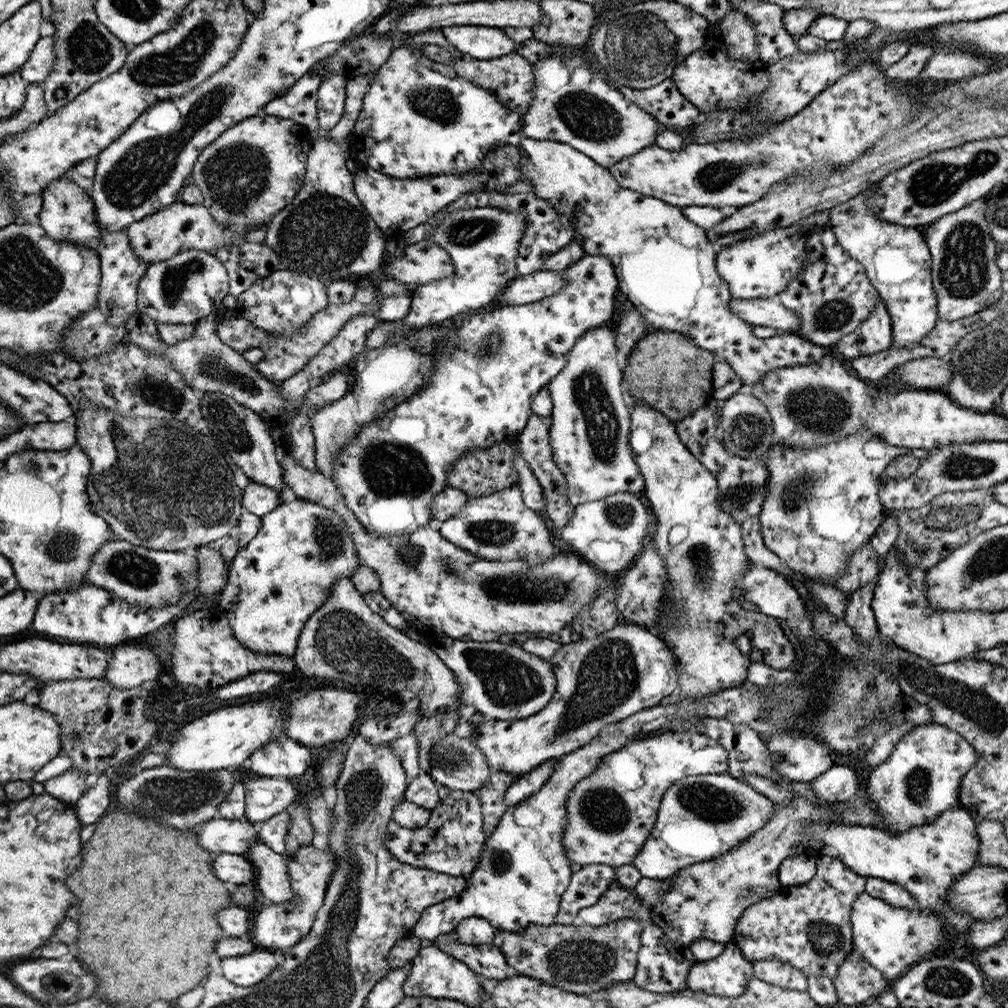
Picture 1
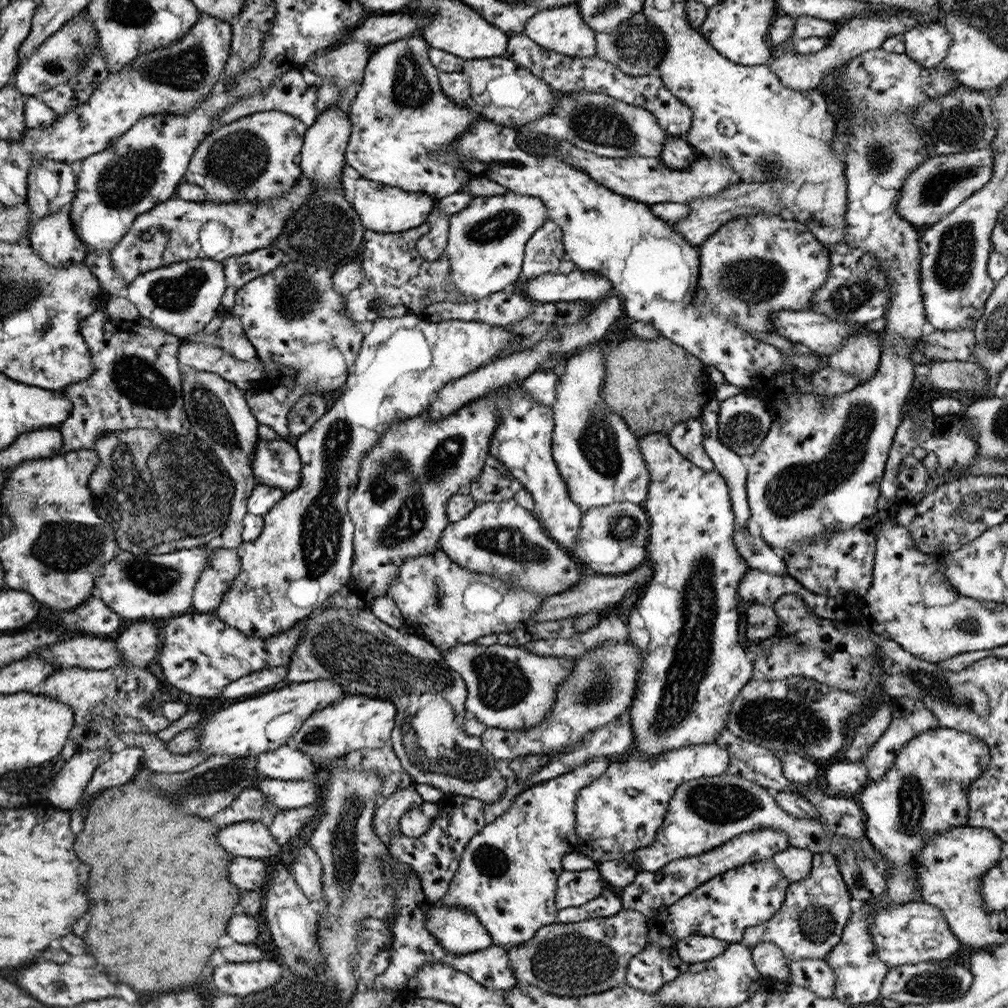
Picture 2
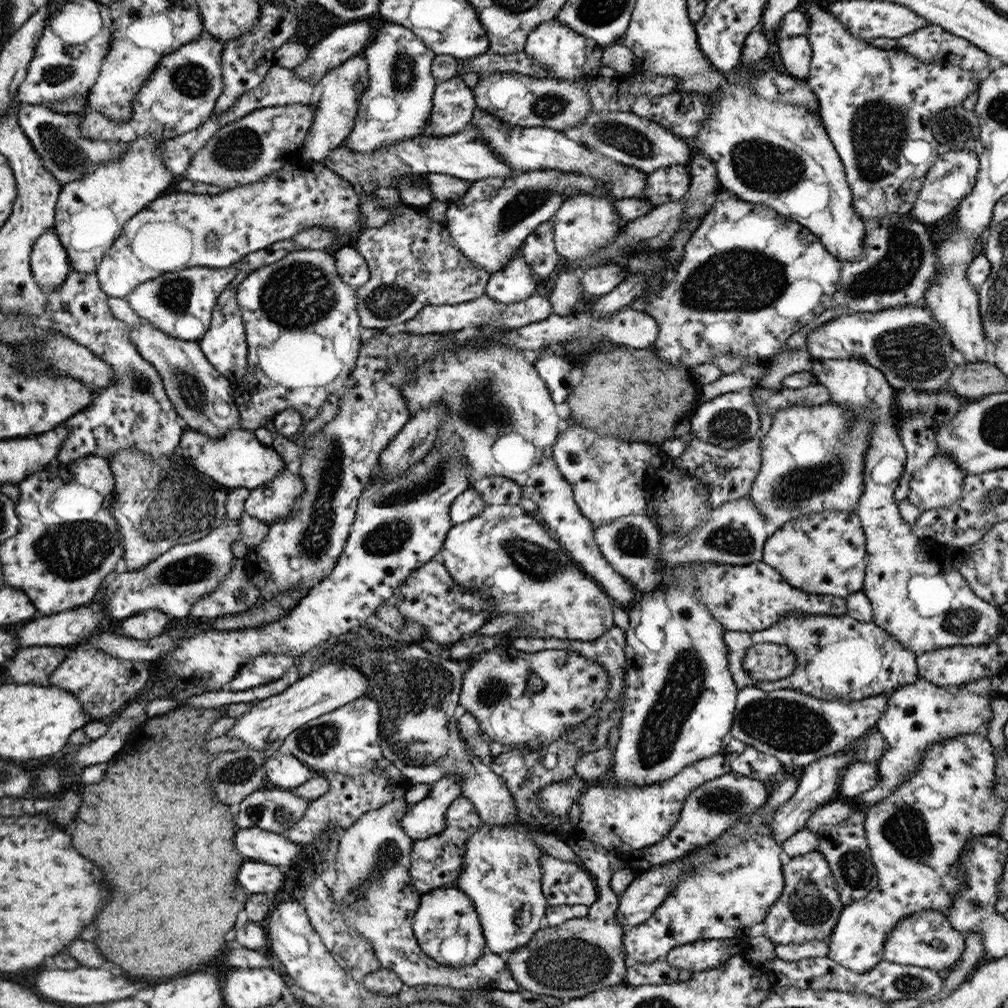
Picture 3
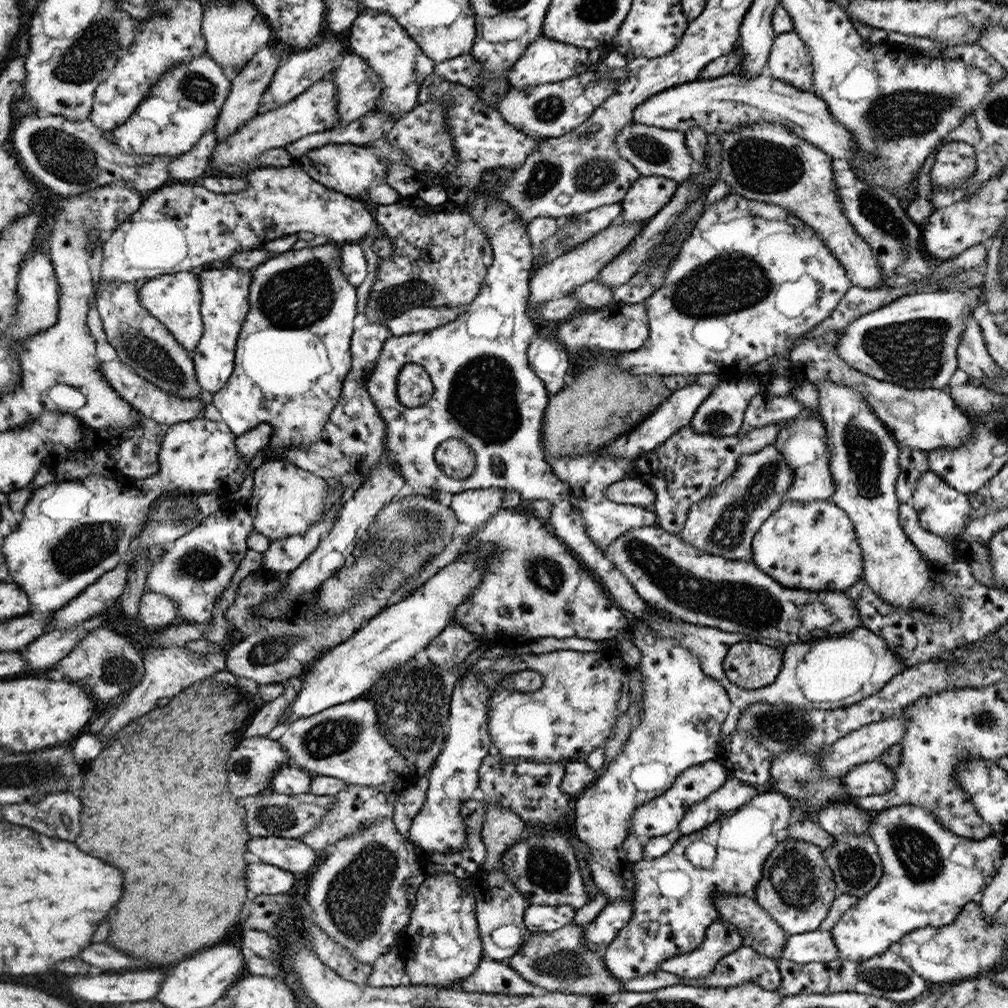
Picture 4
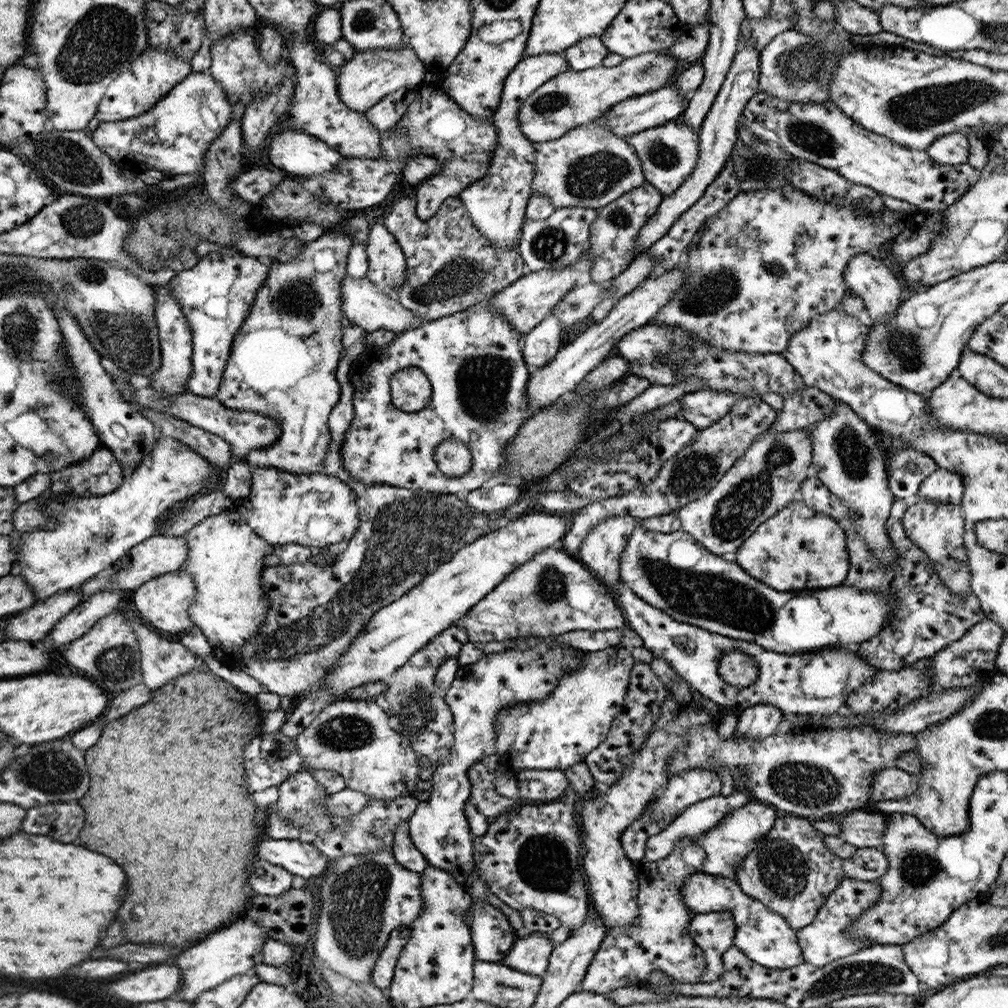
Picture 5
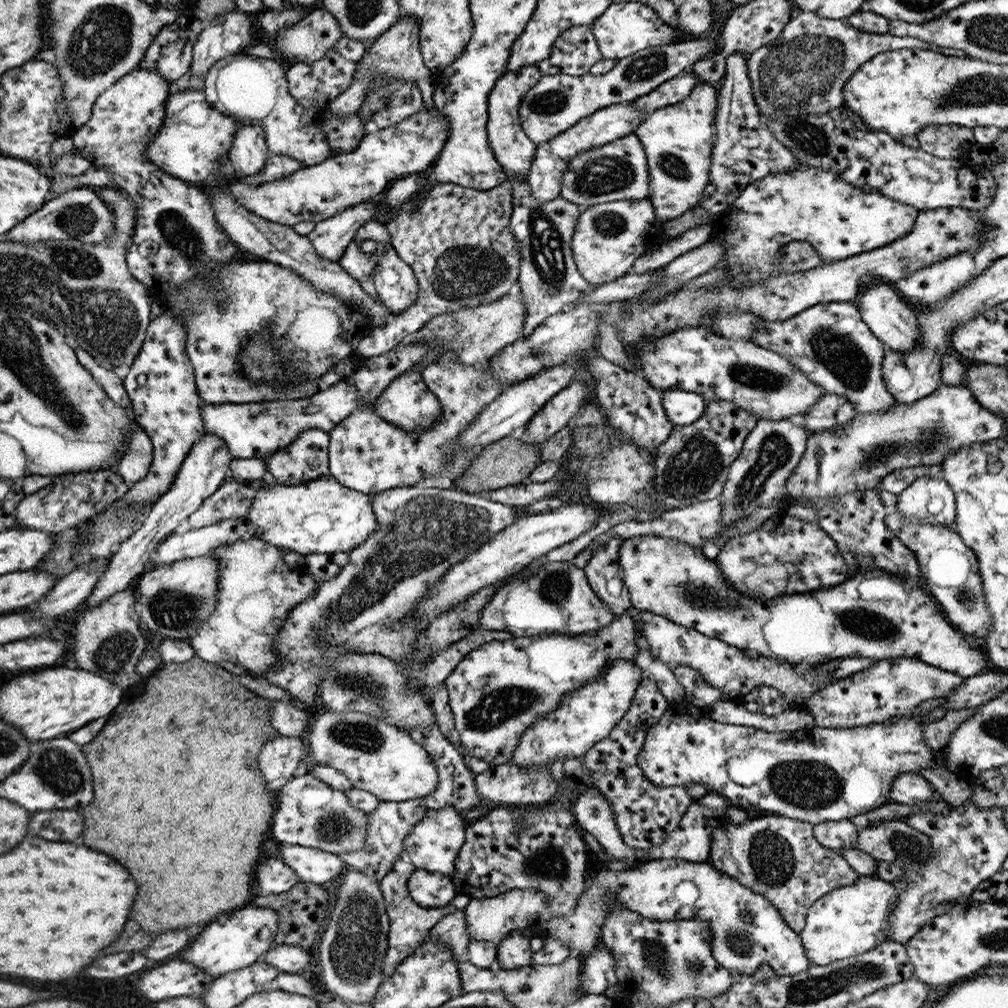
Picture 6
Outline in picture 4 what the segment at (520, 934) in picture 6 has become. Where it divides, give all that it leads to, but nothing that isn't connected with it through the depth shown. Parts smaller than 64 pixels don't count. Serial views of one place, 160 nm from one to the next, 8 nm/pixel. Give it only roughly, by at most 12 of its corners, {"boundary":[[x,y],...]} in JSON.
{"boundary":[[587,924],[535,933],[507,962],[539,992],[623,992]]}

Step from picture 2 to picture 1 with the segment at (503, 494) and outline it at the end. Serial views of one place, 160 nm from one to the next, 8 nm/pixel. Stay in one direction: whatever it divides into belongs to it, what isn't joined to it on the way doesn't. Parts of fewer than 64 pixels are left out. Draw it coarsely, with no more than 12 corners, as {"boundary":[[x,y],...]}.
{"boundary":[[503,442],[471,450],[450,472],[467,496],[519,482],[514,452]]}

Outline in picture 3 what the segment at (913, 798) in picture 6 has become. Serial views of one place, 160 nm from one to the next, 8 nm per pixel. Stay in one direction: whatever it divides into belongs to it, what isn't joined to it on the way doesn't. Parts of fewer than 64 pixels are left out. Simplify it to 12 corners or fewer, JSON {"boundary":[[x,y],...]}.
{"boundary":[[856,761],[840,777],[838,792],[855,797],[878,782],[876,762]]}

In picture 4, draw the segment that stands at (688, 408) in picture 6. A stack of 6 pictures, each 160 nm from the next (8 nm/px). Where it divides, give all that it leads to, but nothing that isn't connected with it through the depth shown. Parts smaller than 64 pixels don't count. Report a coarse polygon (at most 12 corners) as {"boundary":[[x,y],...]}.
{"boundary":[[738,373],[712,389],[690,427],[727,437],[741,432],[751,398],[763,390]]}

